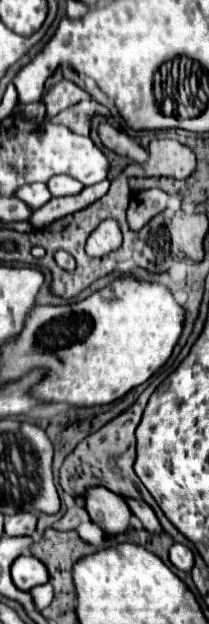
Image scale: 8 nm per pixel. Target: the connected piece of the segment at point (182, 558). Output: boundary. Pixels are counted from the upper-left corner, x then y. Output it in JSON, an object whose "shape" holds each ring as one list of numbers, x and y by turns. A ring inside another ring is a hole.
{"shape":[[173,543,173,547,169,549,169,559,181,571,191,571,191,567,193,567,193,553,187,545]]}

